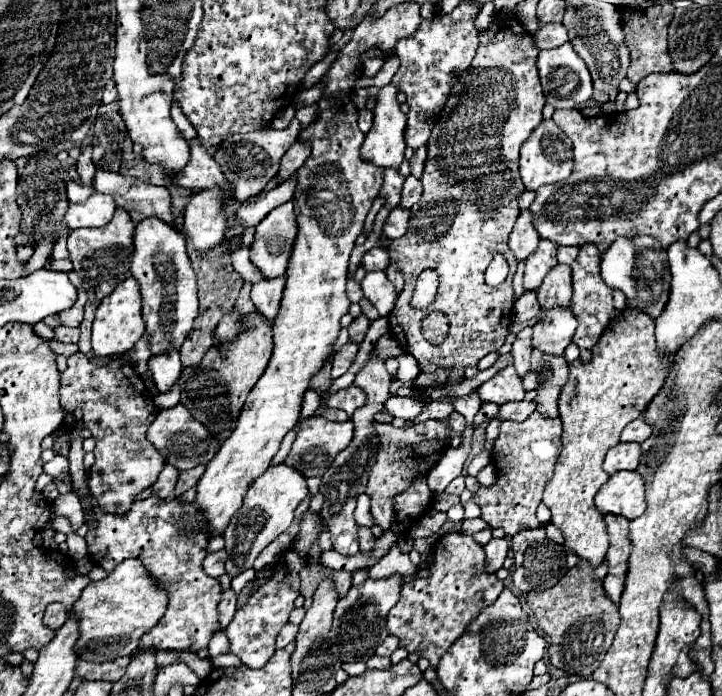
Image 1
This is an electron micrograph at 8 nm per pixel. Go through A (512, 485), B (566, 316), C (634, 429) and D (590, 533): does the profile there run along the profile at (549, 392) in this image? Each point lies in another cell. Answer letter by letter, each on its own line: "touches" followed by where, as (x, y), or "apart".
A: touches (545, 416)
B: touches (546, 353)
C: apart
D: touches (561, 390)

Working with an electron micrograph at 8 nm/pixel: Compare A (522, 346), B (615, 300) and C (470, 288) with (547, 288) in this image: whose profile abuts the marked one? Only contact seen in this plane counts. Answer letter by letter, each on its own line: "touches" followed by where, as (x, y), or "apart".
A: apart
B: touches (571, 286)
C: apart

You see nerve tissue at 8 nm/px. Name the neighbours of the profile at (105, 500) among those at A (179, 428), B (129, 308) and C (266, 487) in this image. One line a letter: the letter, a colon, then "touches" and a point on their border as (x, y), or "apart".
A: touches (151, 442)
B: touches (119, 355)
C: apart

